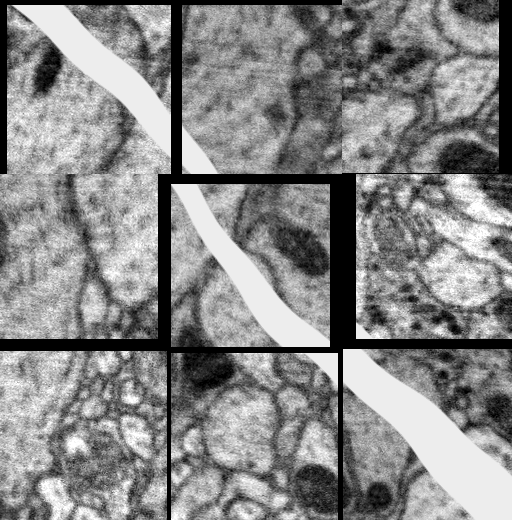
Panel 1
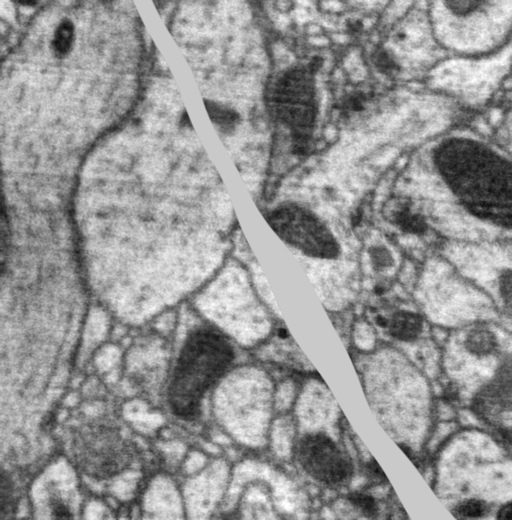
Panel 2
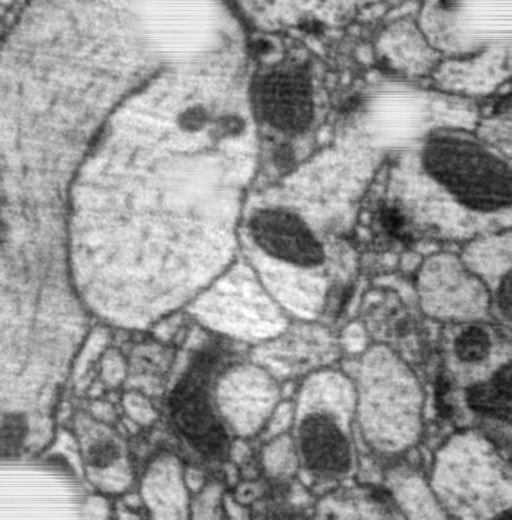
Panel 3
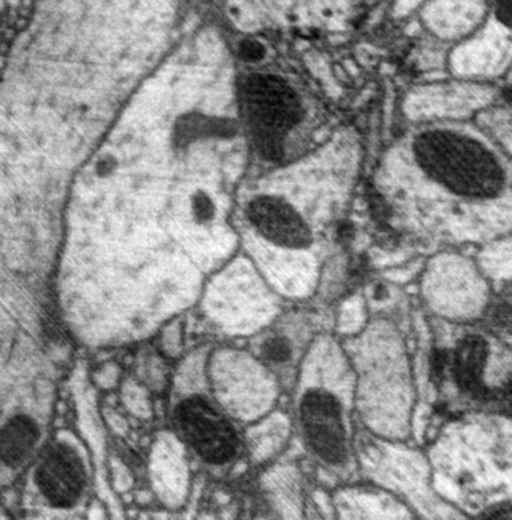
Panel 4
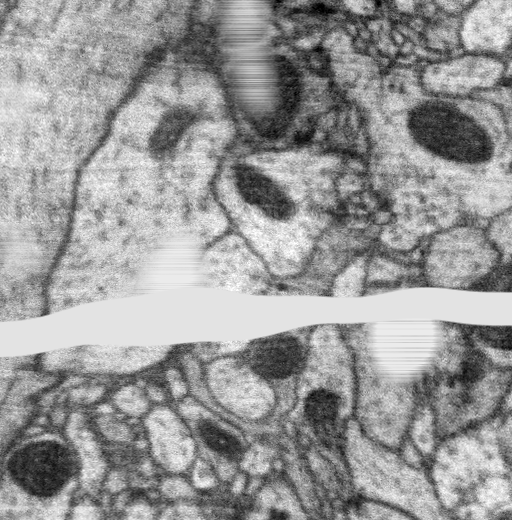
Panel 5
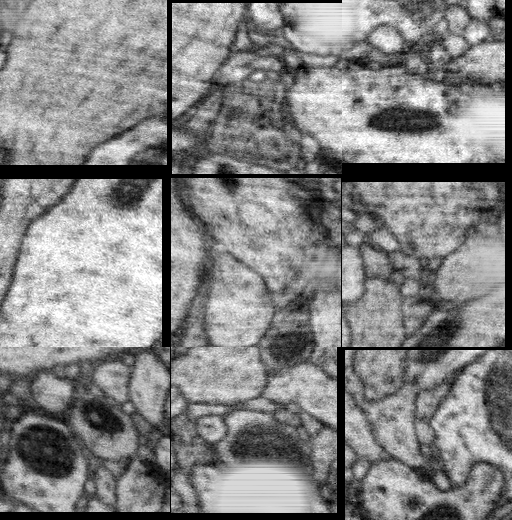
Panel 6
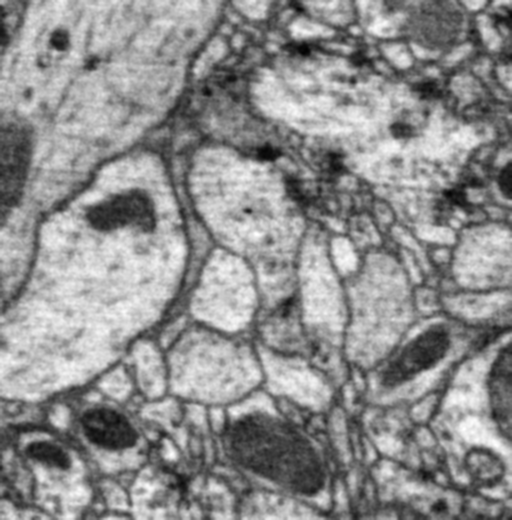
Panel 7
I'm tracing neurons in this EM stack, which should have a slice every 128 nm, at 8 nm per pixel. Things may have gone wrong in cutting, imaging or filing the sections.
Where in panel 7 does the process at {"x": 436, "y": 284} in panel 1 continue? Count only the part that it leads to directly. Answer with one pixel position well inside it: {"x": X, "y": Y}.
{"x": 488, "y": 259}

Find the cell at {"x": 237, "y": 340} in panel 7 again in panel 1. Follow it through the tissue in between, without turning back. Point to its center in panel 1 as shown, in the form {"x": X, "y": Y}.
{"x": 240, "y": 427}

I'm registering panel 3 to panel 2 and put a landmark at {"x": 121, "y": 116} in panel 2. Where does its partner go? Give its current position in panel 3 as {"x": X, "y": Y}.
{"x": 125, "y": 111}

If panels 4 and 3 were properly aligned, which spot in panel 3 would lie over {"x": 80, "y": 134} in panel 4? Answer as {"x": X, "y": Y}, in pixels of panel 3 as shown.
{"x": 74, "y": 133}

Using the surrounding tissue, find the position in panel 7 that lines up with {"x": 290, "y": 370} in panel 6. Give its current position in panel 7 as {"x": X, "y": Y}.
{"x": 290, "y": 374}

